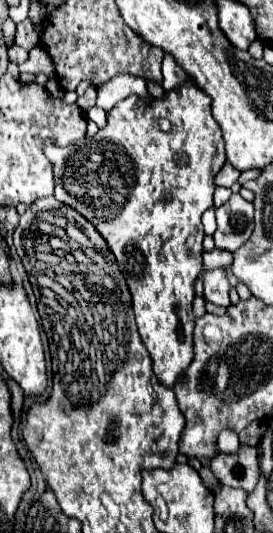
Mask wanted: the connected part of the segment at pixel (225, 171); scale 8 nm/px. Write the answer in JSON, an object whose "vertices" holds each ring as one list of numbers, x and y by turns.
{"vertices":[[225,163,221,167,221,171,215,175,215,185,219,185,219,187,231,187,239,179,239,175,241,175,241,171,237,171,237,169,233,169,233,165]]}

